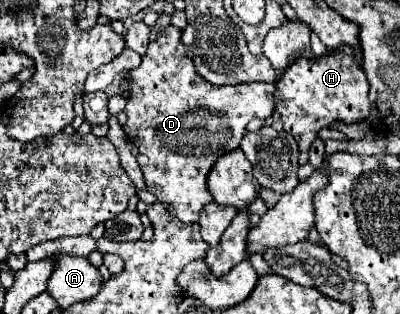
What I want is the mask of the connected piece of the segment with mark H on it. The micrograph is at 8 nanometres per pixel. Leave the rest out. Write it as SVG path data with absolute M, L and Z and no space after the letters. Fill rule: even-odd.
M342 45L336 51L326 51L322 57L300 57L290 65L284 77L276 83L274 105L282 117L284 131L292 133L300 147L300 163L306 163L308 149L316 139L318 131L328 127L334 119L344 119L348 123L358 123L368 117L368 81L360 65L356 65L354 49Z

